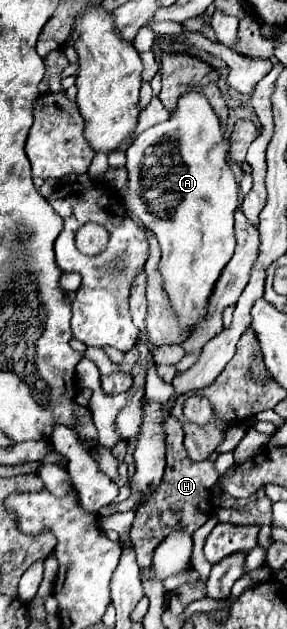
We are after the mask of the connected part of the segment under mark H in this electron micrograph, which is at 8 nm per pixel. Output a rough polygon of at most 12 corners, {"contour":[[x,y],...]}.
{"contour":[[166,416],[166,470],[130,530],[140,568],[172,530],[210,518],[214,462],[192,464],[184,430]]}

